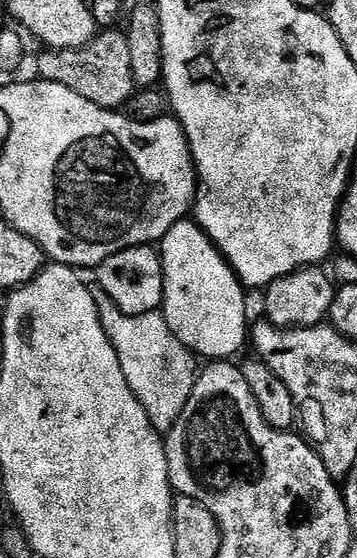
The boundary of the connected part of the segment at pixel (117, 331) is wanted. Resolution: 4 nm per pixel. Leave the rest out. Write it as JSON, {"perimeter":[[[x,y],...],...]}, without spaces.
{"perimeter":[[[99,284],[91,287],[94,304],[100,307],[100,323],[114,348],[118,352],[118,364],[122,364],[122,376],[142,404],[150,424],[156,430],[167,432],[174,428],[178,416],[186,408],[198,377],[197,355],[170,332],[163,313],[124,314],[110,300],[110,296]]]}

